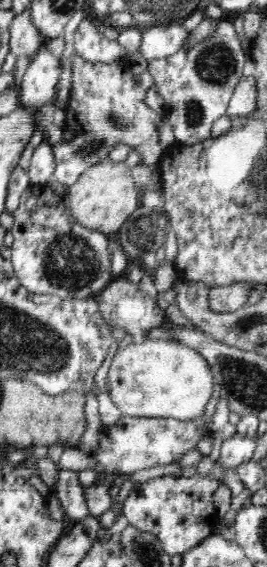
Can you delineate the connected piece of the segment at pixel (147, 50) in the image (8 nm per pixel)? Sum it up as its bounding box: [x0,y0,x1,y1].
[139,21,187,60]

